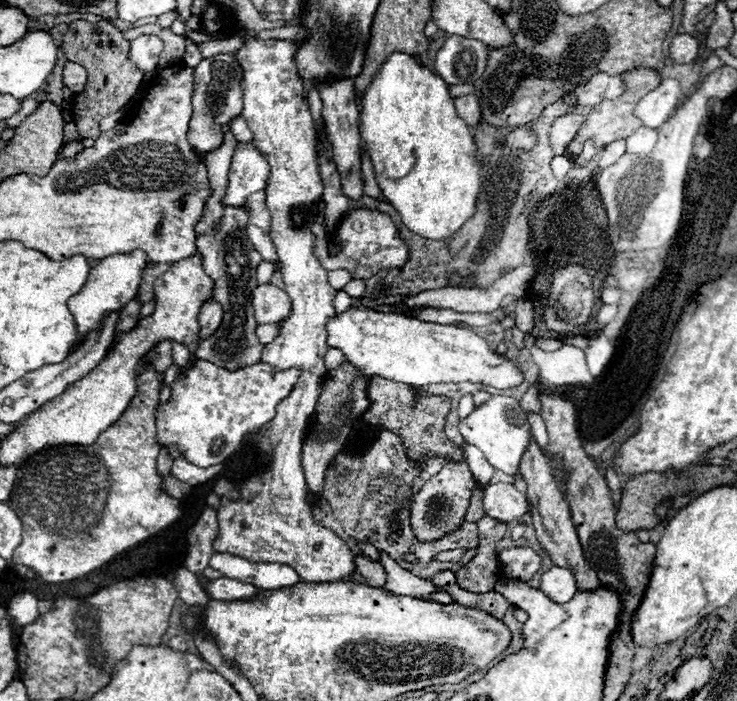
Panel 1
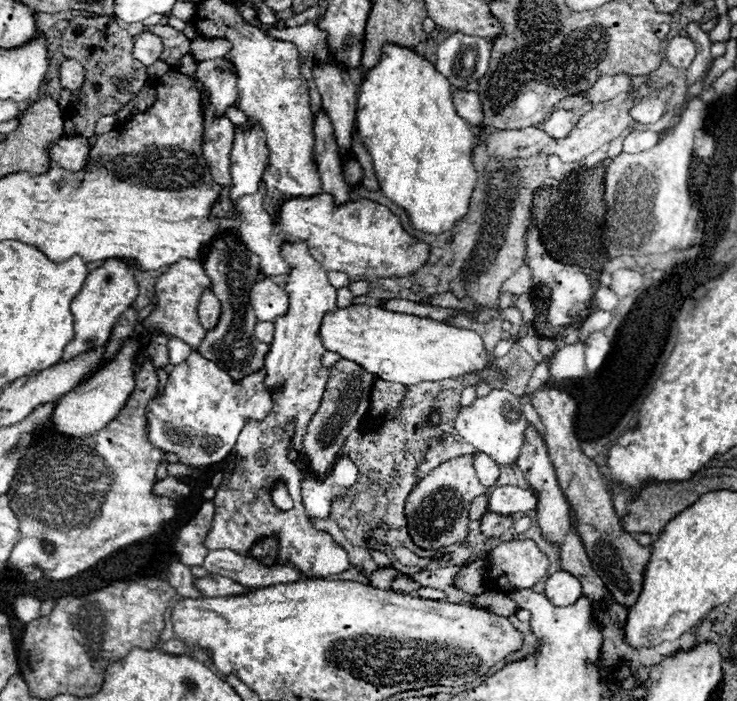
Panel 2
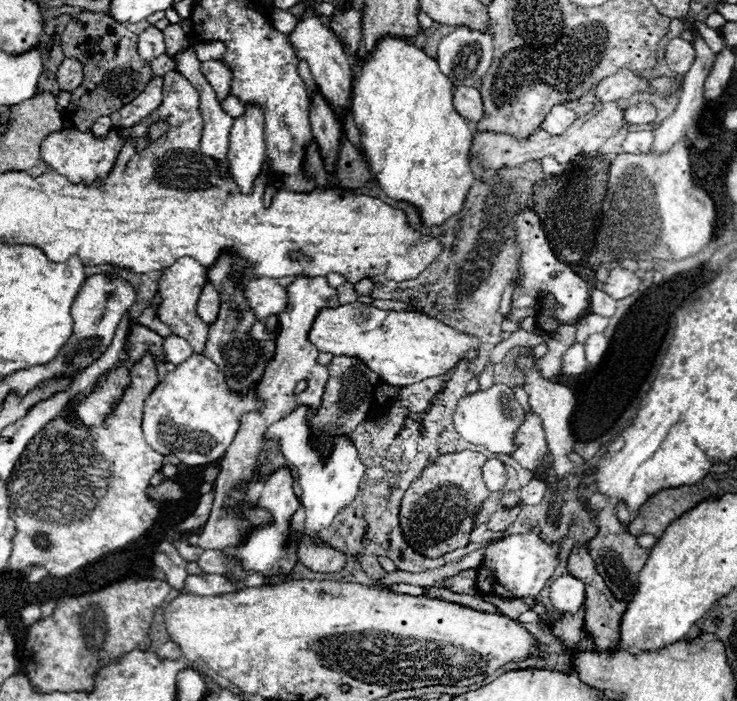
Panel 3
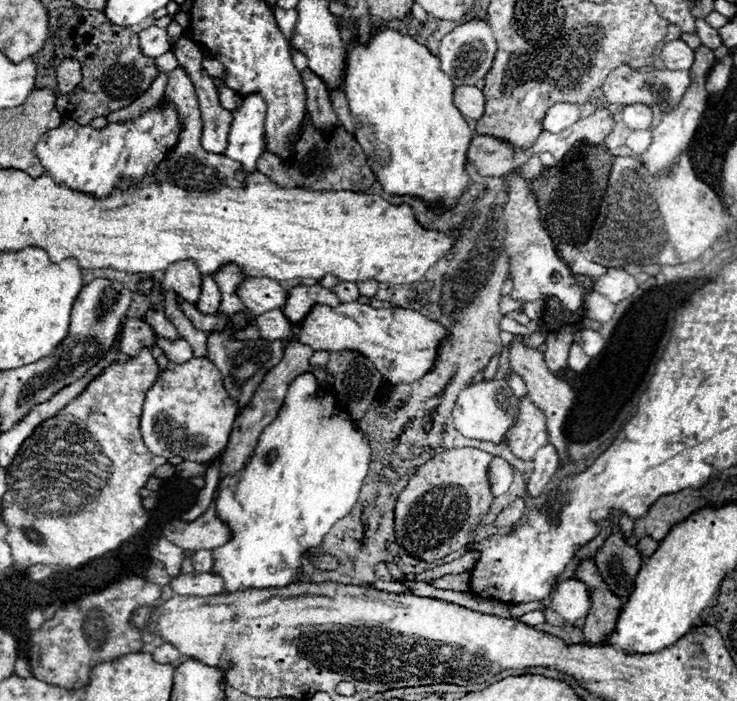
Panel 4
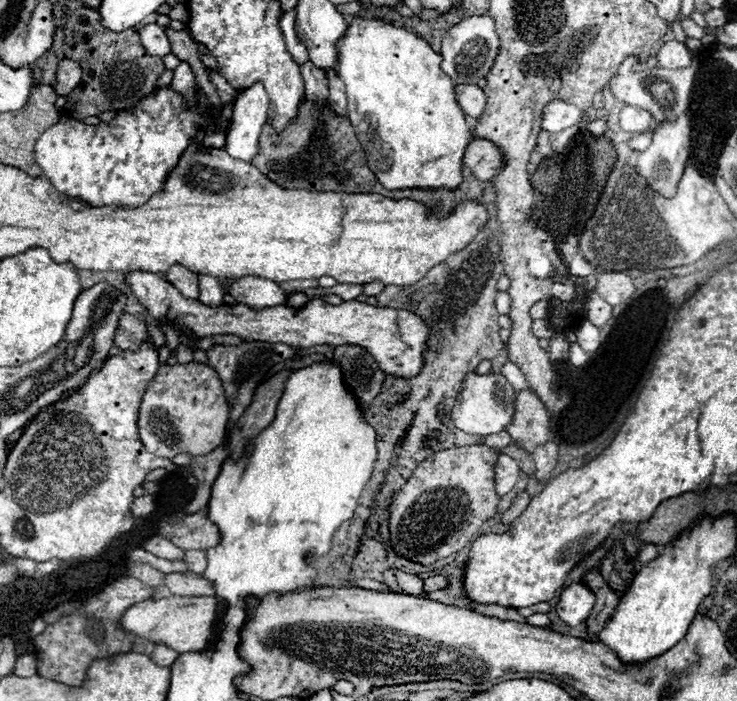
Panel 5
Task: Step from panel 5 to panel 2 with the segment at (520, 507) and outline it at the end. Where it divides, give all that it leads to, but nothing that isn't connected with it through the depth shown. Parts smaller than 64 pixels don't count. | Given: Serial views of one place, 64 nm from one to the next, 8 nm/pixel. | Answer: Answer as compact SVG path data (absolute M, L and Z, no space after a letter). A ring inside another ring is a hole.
M488 512L482 516L482 532L488 534L488 536L502 536L512 524L514 524L514 514L508 514L508 516L502 516L502 514L494 514L494 512Z

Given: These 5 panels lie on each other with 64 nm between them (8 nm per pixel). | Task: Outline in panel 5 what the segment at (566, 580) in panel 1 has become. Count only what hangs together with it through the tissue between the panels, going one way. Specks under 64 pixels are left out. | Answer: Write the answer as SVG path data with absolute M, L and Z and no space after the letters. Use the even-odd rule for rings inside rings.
M572 584L564 588L556 604L558 616L568 626L578 626L584 620L588 620L592 608L594 608L594 592L584 584Z

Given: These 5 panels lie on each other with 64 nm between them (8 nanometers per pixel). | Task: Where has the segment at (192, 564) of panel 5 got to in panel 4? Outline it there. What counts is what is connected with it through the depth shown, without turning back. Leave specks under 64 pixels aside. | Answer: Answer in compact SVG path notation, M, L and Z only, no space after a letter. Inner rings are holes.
M198 550L192 556L194 558L190 558L190 560L194 564L194 572L202 574L202 572L210 572L212 570L212 552L210 550Z

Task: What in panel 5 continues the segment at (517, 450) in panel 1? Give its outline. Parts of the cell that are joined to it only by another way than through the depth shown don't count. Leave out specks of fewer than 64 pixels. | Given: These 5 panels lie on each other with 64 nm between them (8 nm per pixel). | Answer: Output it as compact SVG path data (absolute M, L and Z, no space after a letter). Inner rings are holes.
M468 372L462 380L462 390L452 408L452 422L456 428L460 428L466 434L474 436L496 434L498 430L504 430L508 422L512 422L514 398L516 398L514 388L500 372L488 372L482 376L476 372Z

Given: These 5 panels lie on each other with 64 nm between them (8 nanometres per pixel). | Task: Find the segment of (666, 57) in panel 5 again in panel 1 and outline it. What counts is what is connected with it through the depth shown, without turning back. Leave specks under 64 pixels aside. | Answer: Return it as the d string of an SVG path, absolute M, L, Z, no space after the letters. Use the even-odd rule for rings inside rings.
M676 34L670 42L670 60L676 64L690 64L698 56L698 40L690 34Z

